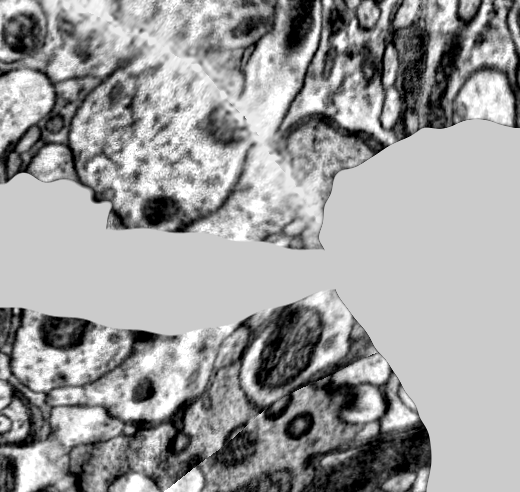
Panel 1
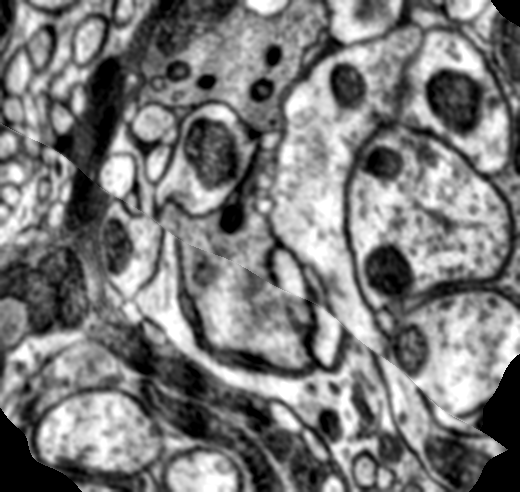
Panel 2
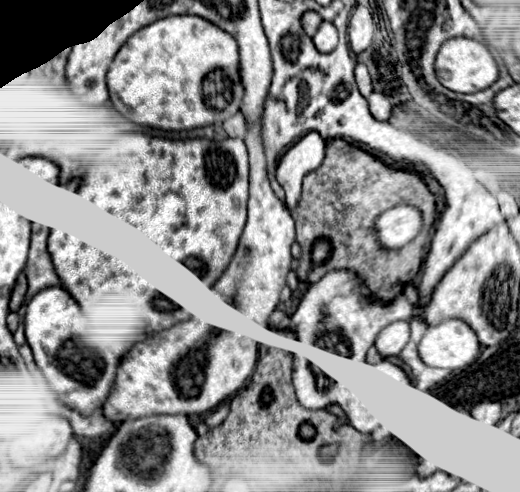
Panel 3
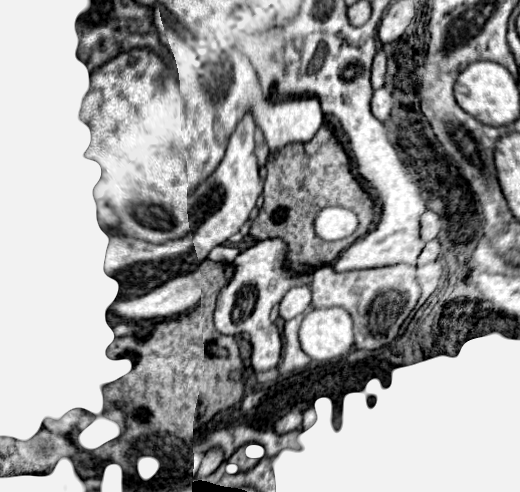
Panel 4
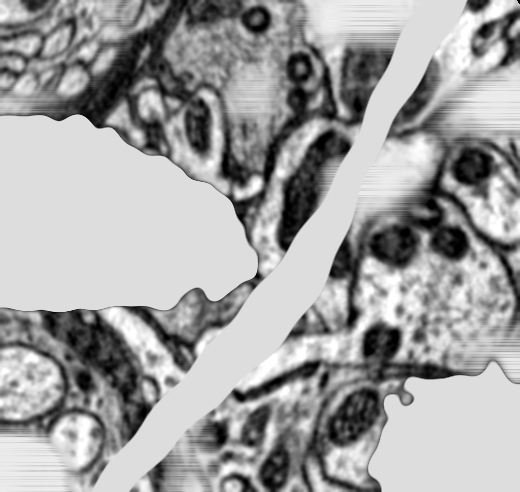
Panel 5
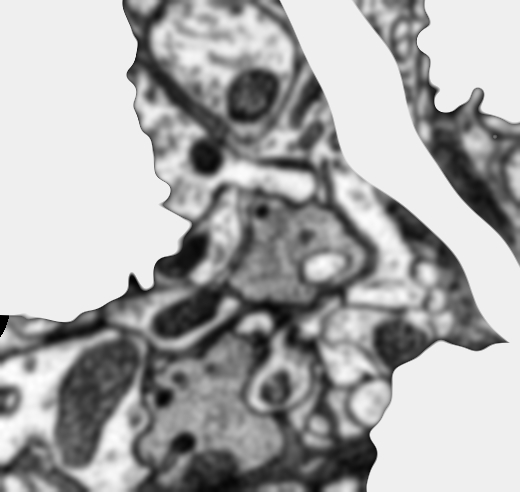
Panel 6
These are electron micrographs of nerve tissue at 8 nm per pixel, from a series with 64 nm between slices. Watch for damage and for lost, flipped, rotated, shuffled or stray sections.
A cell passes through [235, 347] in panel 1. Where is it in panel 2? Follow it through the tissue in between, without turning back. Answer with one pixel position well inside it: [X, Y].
[268, 140]

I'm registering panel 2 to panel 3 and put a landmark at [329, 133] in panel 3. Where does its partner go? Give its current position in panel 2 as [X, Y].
[312, 372]

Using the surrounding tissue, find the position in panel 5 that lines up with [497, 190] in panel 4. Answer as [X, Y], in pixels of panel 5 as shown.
[47, 354]

